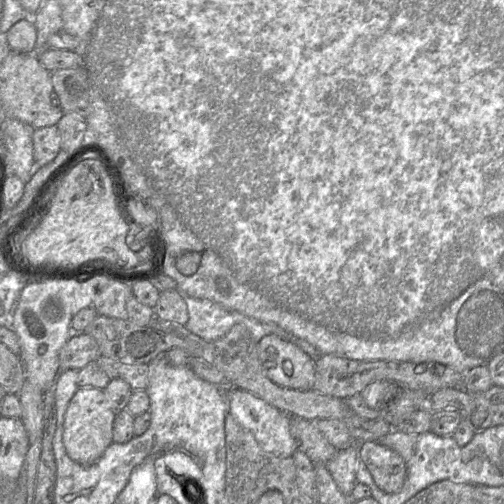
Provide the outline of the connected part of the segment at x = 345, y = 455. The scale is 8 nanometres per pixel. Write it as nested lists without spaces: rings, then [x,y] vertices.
[[[349,446],[338,450],[337,454],[327,464],[339,490],[350,496],[356,481],[356,463],[358,458],[358,446]]]

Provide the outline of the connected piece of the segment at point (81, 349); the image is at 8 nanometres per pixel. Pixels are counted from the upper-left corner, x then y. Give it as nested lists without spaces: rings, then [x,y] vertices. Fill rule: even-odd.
[[[81,332],[70,336],[59,352],[59,374],[64,370],[80,370],[101,356],[96,340]]]

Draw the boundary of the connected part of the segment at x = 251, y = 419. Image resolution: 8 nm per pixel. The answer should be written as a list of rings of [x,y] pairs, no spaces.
[[[240,388],[229,389],[226,396],[229,413],[242,427],[252,433],[263,450],[281,458],[291,457],[297,450],[297,442],[290,432],[290,415]]]

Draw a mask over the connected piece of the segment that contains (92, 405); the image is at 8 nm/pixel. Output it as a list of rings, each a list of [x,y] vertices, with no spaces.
[[[79,388],[70,400],[64,416],[63,444],[68,456],[83,466],[98,461],[113,443],[113,424],[117,412],[111,407],[103,389]]]

